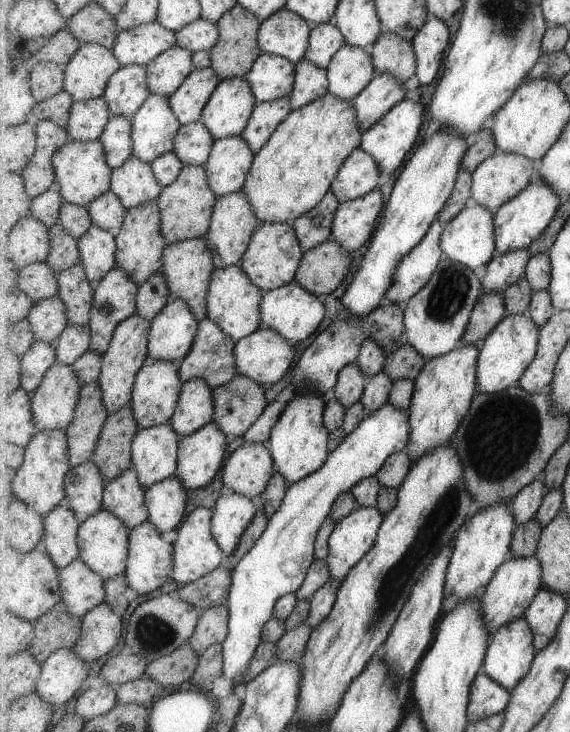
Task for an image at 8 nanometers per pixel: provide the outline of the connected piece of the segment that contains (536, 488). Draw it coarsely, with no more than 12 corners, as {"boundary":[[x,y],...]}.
{"boundary":[[542,478],[511,502],[517,526],[536,518],[547,493]]}

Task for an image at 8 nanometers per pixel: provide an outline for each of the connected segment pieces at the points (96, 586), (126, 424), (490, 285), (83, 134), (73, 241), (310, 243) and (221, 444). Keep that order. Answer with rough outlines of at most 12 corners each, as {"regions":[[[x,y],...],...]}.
{"regions":[[[80,558],[58,573],[62,600],[83,618],[106,601],[104,578]],[[131,404],[108,416],[93,460],[106,482],[134,468]],[[529,249],[496,254],[486,266],[483,290],[518,283],[532,259]],[[105,97],[74,101],[73,141],[100,140],[113,116]],[[50,228],[46,262],[59,274],[82,264],[78,239]],[[331,190],[293,223],[304,251],[332,238],[340,204]],[[213,423],[181,438],[177,476],[187,490],[213,482],[228,436]]]}

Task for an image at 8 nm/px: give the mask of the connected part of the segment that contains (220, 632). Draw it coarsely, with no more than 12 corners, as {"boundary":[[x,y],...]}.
{"boundary":[[219,605],[198,620],[191,648],[199,655],[229,636],[230,610]]}

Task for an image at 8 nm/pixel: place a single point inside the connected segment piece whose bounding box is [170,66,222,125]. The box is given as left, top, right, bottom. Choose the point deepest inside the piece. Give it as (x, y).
(189, 102)

